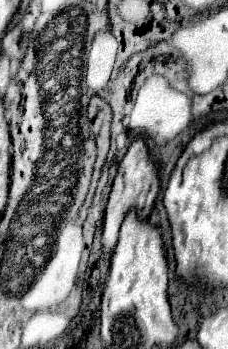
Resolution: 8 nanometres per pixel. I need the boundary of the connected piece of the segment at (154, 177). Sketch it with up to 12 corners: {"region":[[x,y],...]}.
{"region":[[137,137],[119,163],[105,207],[103,257],[129,209],[145,221],[159,193],[159,167]]}

